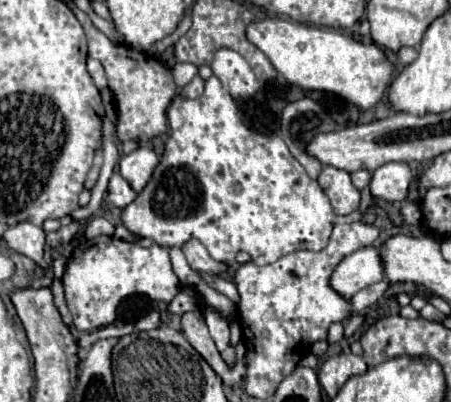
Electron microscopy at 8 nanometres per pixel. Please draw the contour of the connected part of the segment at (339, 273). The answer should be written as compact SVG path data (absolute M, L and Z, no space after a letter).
M365 246L345 256L331 274L331 288L345 300L351 300L359 290L369 284L385 280L383 264L379 262L379 250Z

